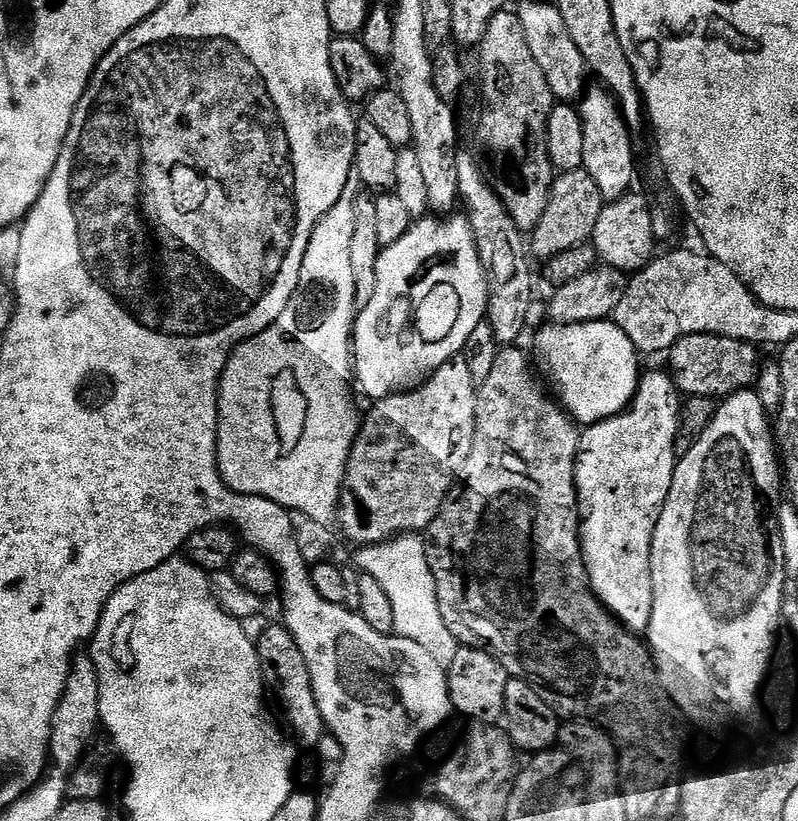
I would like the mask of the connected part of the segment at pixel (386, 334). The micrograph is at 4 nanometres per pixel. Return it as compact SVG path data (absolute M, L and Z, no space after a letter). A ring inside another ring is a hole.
M448 214L443 218L420 218L415 221L413 228L401 231L400 236L392 245L385 247L377 260L377 277L374 278L374 294L370 302L359 309L355 328L352 331L352 350L354 353L354 380L360 388L369 396L369 401L384 400L388 396L394 396L397 392L411 392L420 387L433 372L455 356L463 353L468 344L470 334L474 334L474 326L485 323L488 311L488 281L484 278L484 265L480 263L480 255L476 249L476 239L472 233L472 227L468 224L467 215Z

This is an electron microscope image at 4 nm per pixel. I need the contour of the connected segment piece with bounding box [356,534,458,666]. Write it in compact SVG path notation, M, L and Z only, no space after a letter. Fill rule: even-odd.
M401 534L382 544L359 549L356 564L361 573L372 575L386 592L393 607L395 635L418 642L430 658L447 666L454 658L458 641L446 626L436 597L436 579L428 565L425 541L416 534Z

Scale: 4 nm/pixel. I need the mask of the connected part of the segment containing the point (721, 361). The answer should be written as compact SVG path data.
M709 332L690 334L678 338L674 342L674 346L668 349L666 353L668 365L666 365L666 368L672 377L672 381L676 383L676 387L680 389L685 397L711 396L713 398L723 398L732 396L736 392L751 389L755 385L762 365L762 357L760 358L756 352L759 352L757 345L747 344L734 338L726 338Z

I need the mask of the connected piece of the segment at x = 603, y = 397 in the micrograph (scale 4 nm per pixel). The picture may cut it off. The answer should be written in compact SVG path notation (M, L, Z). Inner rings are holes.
M611 319L581 324L548 322L537 334L532 348L539 375L550 385L564 411L581 425L617 416L636 396L642 375L642 356L634 342Z

